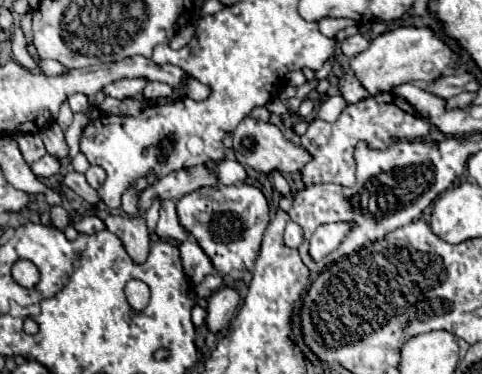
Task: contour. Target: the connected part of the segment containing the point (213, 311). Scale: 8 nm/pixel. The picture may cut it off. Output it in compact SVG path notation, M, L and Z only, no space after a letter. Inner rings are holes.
M223 287L215 291L207 301L205 327L209 333L219 333L229 327L239 305L239 295L233 287Z

